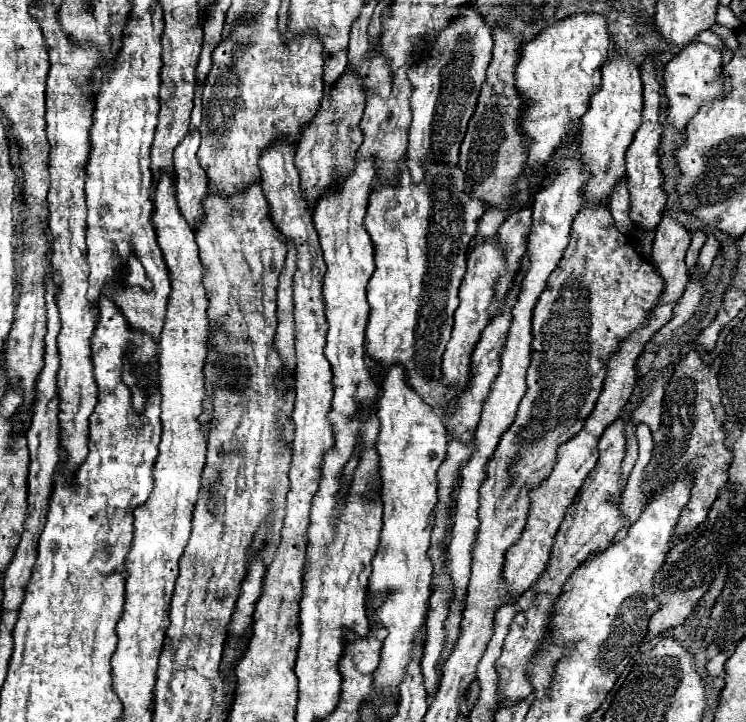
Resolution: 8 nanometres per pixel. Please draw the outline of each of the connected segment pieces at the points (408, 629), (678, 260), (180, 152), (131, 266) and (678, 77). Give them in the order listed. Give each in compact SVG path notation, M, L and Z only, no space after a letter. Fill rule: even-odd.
M394 365L388 369L386 379L382 381L382 399L378 403L378 419L380 419L380 435L378 435L378 453L380 453L380 475L382 475L382 501L384 501L384 523L380 533L380 545L372 559L372 575L368 583L368 601L366 611L372 625L380 625L388 629L388 637L382 647L382 661L374 675L374 685L386 693L398 693L398 687L404 679L404 667L410 661L410 649L424 625L426 619L426 603L432 595L432 563L428 557L430 549L430 531L434 529L434 503L438 503L438 481L436 471L446 459L446 443L448 435L444 423L434 409L422 401L422 397L408 385L404 369ZM382 595L384 601L378 609L372 609L372 599Z
M664 217L658 225L654 247L652 247L652 261L656 263L658 273L664 279L664 291L660 295L660 305L678 303L686 283L690 279L690 271L684 263L686 251L690 245L690 233L670 217Z
M190 131L186 135L186 139L176 147L174 151L174 171L176 171L176 179L178 179L178 207L182 207L182 217L186 217L188 225L194 229L194 223L198 223L198 215L202 215L202 199L206 199L208 195L208 177L202 171L202 167L198 165L196 159L196 151L200 145L200 133Z
M130 255L130 259L126 261L126 273L124 273L124 281L126 285L140 285L142 289L150 289L150 281L146 279L144 267L140 265L140 261L136 261L134 255Z
M690 43L664 67L664 95L668 101L666 115L668 115L668 123L674 125L678 131L686 129L686 123L698 113L698 107L702 103L724 99L724 93L726 91L722 81L720 49L702 43Z

